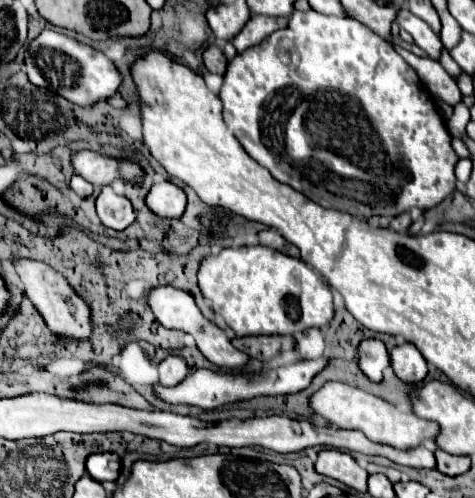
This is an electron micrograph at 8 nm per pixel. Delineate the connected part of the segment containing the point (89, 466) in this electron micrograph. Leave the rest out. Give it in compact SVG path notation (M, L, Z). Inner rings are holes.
M92 454L86 460L86 470L98 482L116 480L118 478L118 470L120 470L118 454Z

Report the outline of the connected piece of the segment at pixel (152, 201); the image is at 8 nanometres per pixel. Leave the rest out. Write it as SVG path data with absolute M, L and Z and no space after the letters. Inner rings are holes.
M156 182L146 196L146 206L160 218L180 218L186 208L186 194L172 182Z

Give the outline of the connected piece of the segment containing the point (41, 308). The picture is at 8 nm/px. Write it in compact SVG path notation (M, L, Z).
M16 260L14 268L24 284L26 296L32 300L36 310L42 314L48 328L58 336L70 336L70 338L86 338L90 334L90 310L82 298L74 294L74 290L68 286L68 282L48 264L34 262L34 260Z

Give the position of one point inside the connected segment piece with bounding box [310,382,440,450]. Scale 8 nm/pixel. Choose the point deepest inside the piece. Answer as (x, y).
(342, 404)

